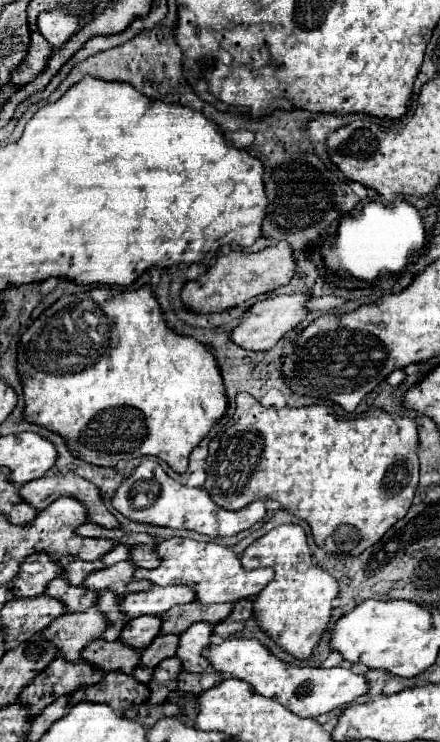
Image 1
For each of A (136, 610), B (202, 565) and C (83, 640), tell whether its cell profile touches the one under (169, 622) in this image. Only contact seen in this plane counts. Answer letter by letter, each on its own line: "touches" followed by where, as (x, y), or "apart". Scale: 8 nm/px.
A: touches (176, 605)
B: touches (214, 603)
C: apart

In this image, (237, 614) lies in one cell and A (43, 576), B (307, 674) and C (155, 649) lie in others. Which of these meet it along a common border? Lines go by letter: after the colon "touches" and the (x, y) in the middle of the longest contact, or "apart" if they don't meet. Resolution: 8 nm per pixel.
A: apart
B: touches (232, 635)
C: apart

